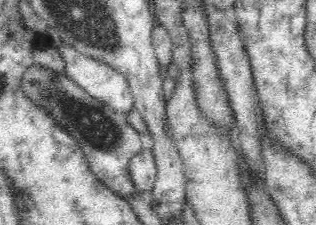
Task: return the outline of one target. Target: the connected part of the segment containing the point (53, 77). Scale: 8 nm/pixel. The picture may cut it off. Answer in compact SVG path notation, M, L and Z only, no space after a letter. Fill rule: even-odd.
M28 66L20 77L20 85L25 96L37 107L42 108L58 127L63 127L82 148L91 172L120 196L151 197L150 191L138 192L129 172L130 158L141 148L140 136L127 120L127 114L118 113L110 104L98 100L84 91L83 87L70 78L65 70L56 72L50 66Z

